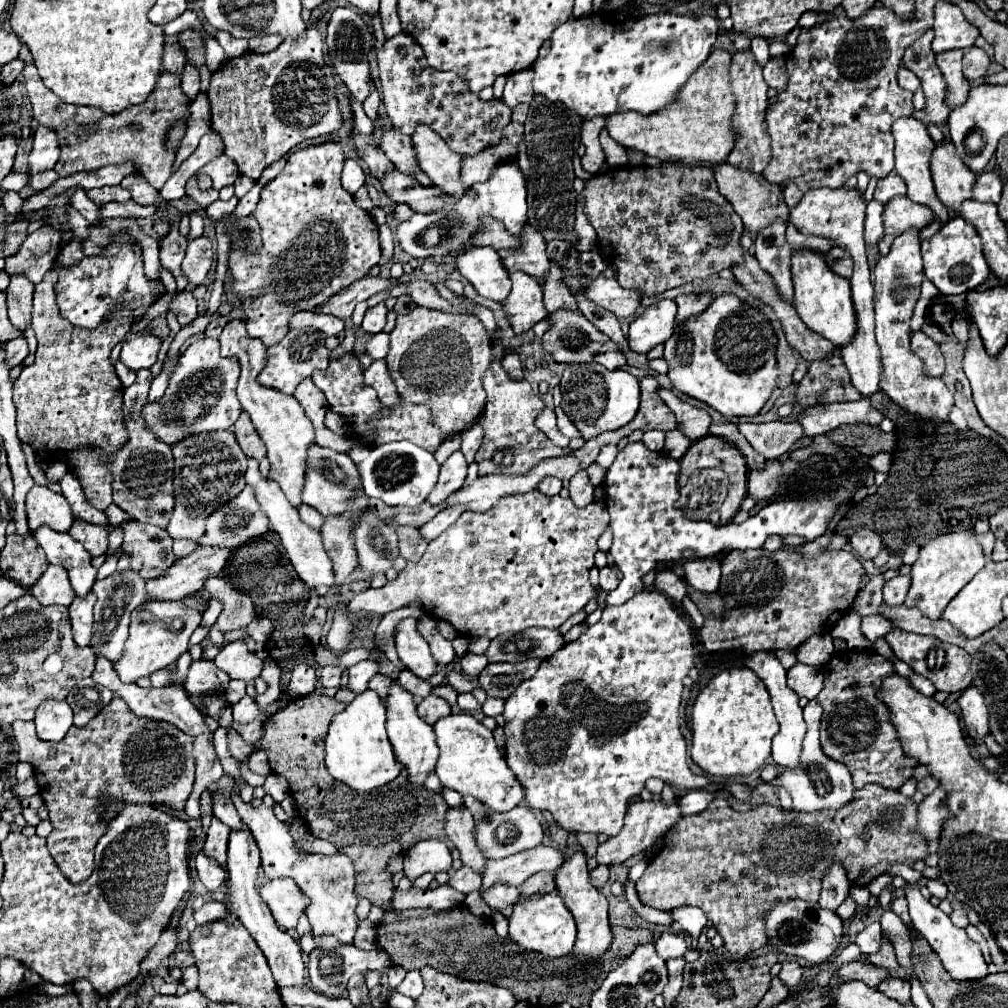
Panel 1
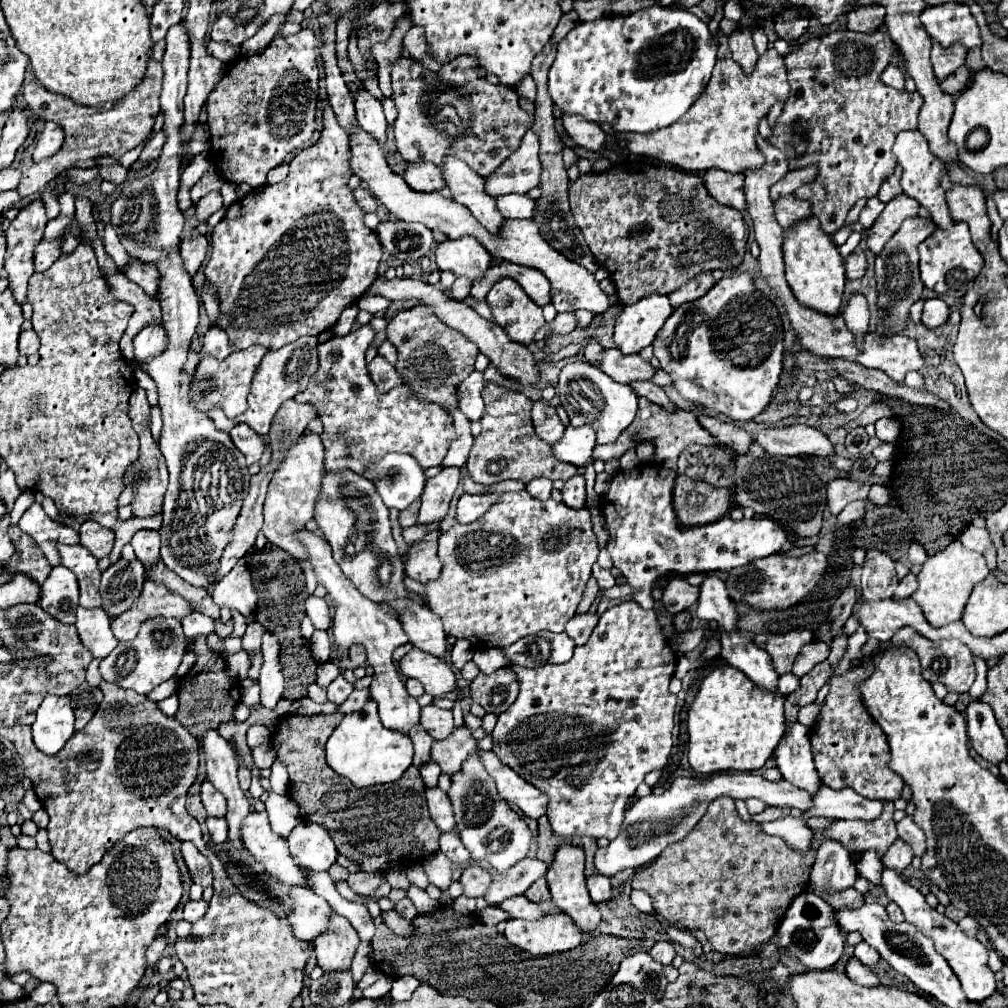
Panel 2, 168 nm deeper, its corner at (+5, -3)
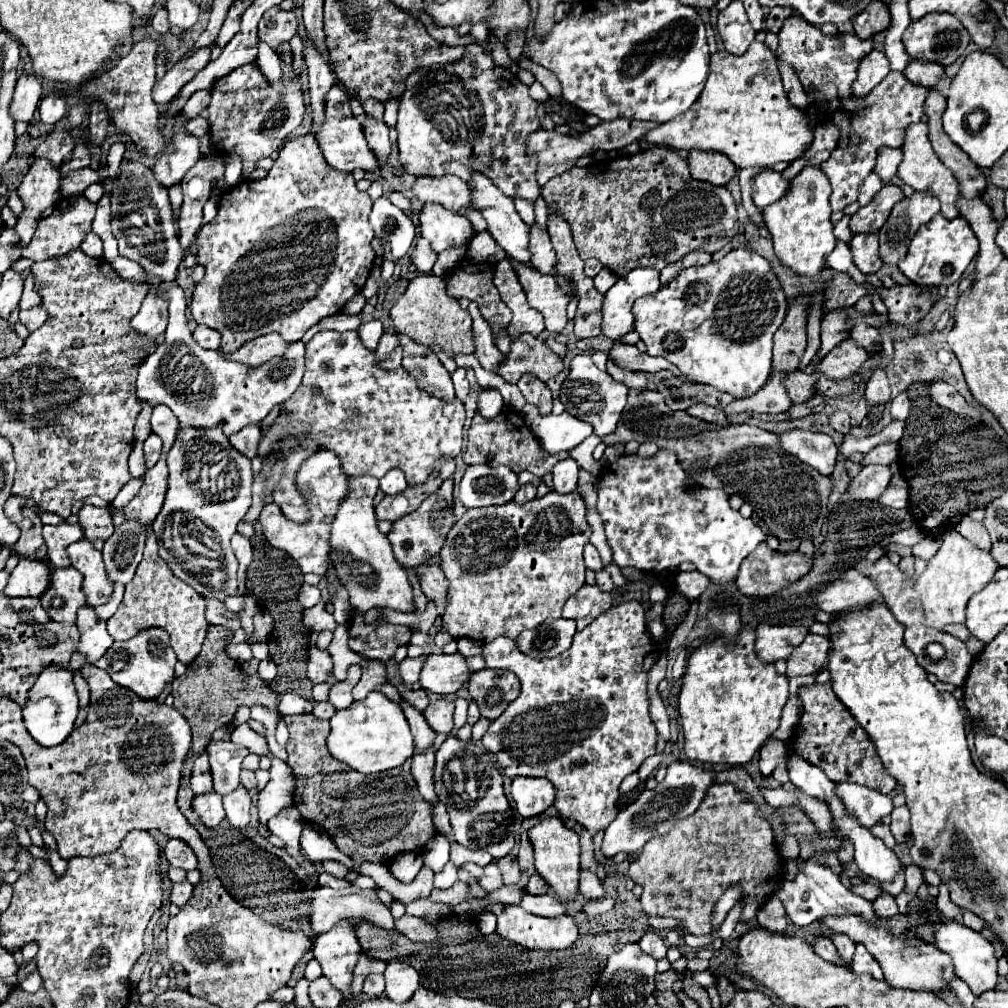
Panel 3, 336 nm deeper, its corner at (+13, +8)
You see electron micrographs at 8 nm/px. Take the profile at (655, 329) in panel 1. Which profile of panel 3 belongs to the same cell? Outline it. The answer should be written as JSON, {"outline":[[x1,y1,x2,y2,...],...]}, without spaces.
{"outline":[[634,269,630,275,618,279,608,291,602,305,602,335,620,339,634,329,632,305,638,297,646,297,660,289,656,269]]}

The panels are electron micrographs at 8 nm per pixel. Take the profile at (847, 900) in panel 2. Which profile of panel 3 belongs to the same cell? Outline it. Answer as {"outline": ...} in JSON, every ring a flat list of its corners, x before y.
{"outline":[[868,881,868,883,862,883,862,885,852,885,850,891,856,893,856,895,860,895,860,897,864,897,864,899,870,899,870,901,874,901,874,899,882,893,882,889,876,887,876,885,870,883,870,881]]}

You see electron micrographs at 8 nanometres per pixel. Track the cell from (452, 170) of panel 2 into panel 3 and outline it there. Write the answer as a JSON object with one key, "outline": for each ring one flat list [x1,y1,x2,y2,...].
{"outline":[[474,173,470,179,470,193,472,193,472,205,482,213,482,217,488,223,490,235,496,239,496,243,516,261,530,265,530,253,528,253,528,225,520,219,520,215,514,209,514,203,510,197,506,197,500,189,494,187,494,183,482,173]]}

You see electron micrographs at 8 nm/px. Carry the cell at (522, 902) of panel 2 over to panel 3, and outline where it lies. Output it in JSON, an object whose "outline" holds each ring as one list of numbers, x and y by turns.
{"outline":[[524,893,520,907,532,915,542,915,542,917,560,917,566,913,566,905,552,897,552,895,530,895]]}

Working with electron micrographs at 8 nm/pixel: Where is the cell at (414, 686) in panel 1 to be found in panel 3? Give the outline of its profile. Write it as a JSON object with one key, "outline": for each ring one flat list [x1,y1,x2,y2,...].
{"outline":[[406,657,402,663,400,663,400,677,406,685,412,685,414,681,418,681,418,675,420,675,420,667,422,667,422,657,418,659,410,659]]}

